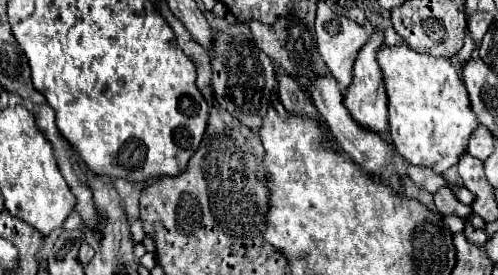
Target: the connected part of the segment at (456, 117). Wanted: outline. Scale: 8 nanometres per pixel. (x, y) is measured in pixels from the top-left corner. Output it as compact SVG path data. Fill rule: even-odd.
M407 45L381 47L377 61L383 69L389 95L393 145L409 165L427 167L443 175L467 151L467 141L479 127L457 67L451 59L415 53Z

